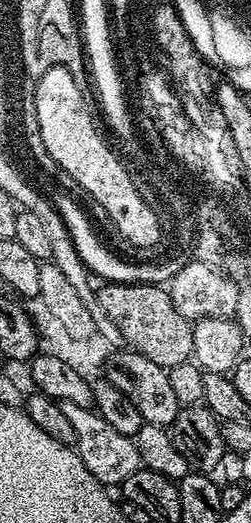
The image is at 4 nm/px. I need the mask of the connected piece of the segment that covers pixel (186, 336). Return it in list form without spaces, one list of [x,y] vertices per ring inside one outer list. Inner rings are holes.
[[[108,282],[101,286],[98,297],[102,309],[118,326],[125,343],[131,349],[146,356],[146,360],[154,360],[154,364],[165,368],[182,364],[192,358],[192,322],[184,318],[178,308],[174,308],[163,285]]]

